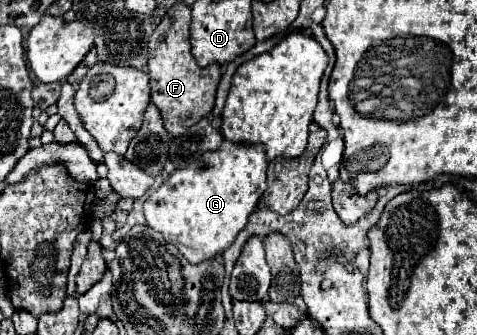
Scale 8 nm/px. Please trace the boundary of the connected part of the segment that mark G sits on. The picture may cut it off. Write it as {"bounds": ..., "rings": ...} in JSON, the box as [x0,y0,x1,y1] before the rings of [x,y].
{"bounds":[144,140,268,262],"rings":[[[224,140],[218,150],[210,150],[186,168],[176,170],[154,194],[150,194],[150,198],[144,202],[146,224],[160,232],[166,242],[178,246],[188,262],[204,262],[224,252],[246,226],[248,216],[254,212],[260,196],[266,190],[266,166],[268,158],[260,144],[238,144]]]}

